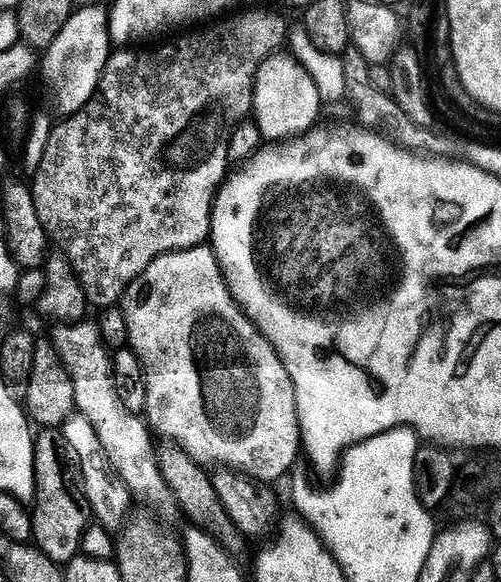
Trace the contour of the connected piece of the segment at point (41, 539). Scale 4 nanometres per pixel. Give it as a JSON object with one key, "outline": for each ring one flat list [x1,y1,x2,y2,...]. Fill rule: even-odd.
{"outline":[[46,428,34,439,34,475,36,476,36,492,32,503,34,520,33,545,48,560,59,564,67,564,80,554,82,537,92,518,84,505,83,499,70,487,70,470,62,459,67,453,63,431,58,428]]}

